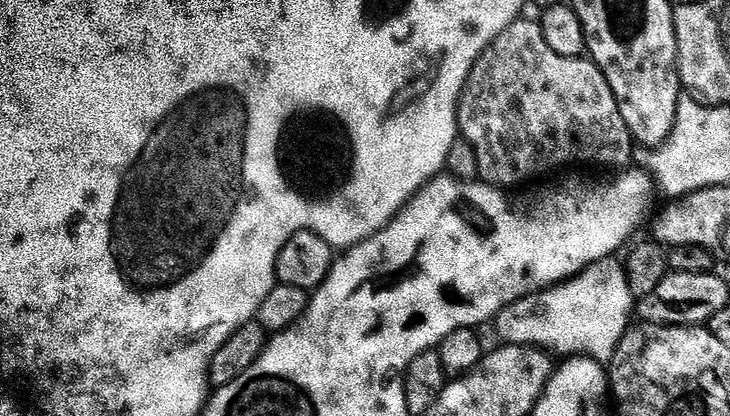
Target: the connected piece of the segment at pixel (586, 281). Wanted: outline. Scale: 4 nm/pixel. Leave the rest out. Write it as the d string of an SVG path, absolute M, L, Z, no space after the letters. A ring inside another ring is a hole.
M609 258L589 264L562 284L515 300L505 309L508 316L499 313L494 318L495 335L504 344L542 348L552 354L587 354L593 360L608 362L630 327L628 319L634 316L634 297L623 263ZM504 320L508 320L508 328L504 328Z

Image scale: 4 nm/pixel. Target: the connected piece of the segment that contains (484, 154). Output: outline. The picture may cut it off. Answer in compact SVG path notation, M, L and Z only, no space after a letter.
M517 18L508 27L497 34L496 39L481 52L480 57L473 64L467 80L464 81L464 89L460 91L460 103L456 105L456 127L463 143L468 144L476 155L476 170L479 179L485 184L494 184L497 188L512 190L515 184L524 184L543 172L552 172L555 168L564 168L567 164L601 164L604 168L616 168L620 170L632 156L634 141L632 132L626 126L622 118L622 110L618 110L618 102L614 98L614 90L610 90L610 82L602 74L602 70L591 58L562 58L562 54L554 54L550 46L546 46L546 38L542 34L539 23L535 19L524 20Z

